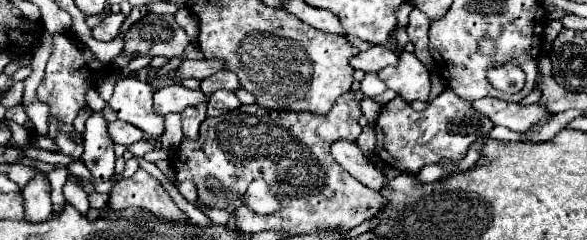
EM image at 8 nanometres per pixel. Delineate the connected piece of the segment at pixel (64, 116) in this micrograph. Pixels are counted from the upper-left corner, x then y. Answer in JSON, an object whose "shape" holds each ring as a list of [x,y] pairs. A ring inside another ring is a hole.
{"shape":[[[61,33],[61,35],[53,37],[53,53],[47,61],[45,77],[37,88],[37,97],[39,97],[39,101],[43,101],[51,107],[51,115],[55,115],[61,123],[61,133],[54,139],[58,153],[69,155],[75,161],[79,161],[79,157],[83,153],[83,147],[79,147],[77,143],[67,139],[67,135],[73,129],[71,125],[73,125],[73,119],[75,119],[77,111],[85,105],[85,89],[95,85],[95,79],[99,79],[101,75],[107,75],[107,73],[99,73],[97,59],[91,55],[89,49],[87,49],[87,55],[85,55],[85,47],[79,41],[71,39],[67,33]]]}

